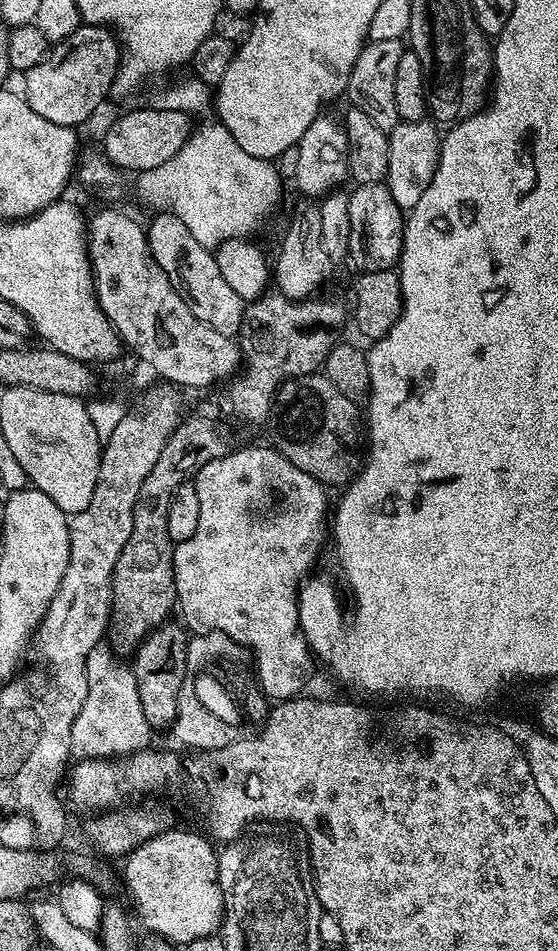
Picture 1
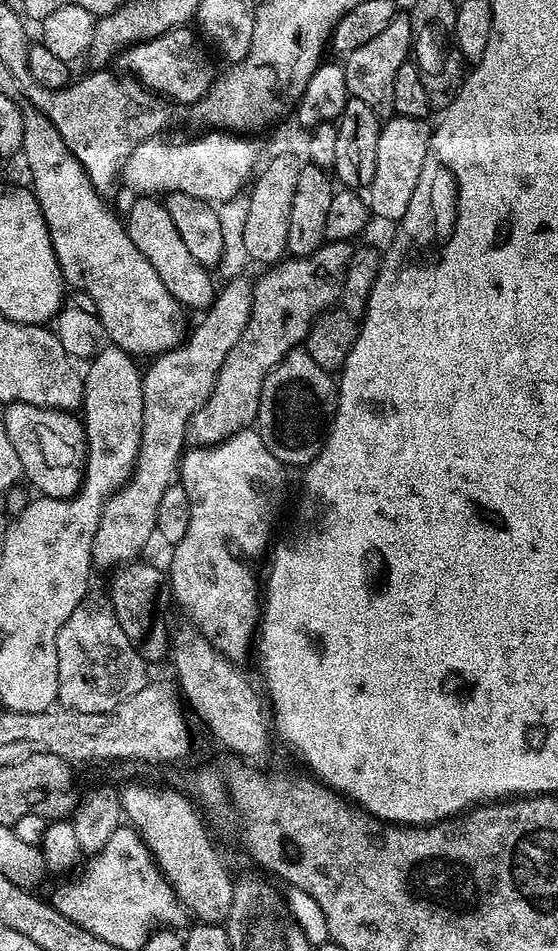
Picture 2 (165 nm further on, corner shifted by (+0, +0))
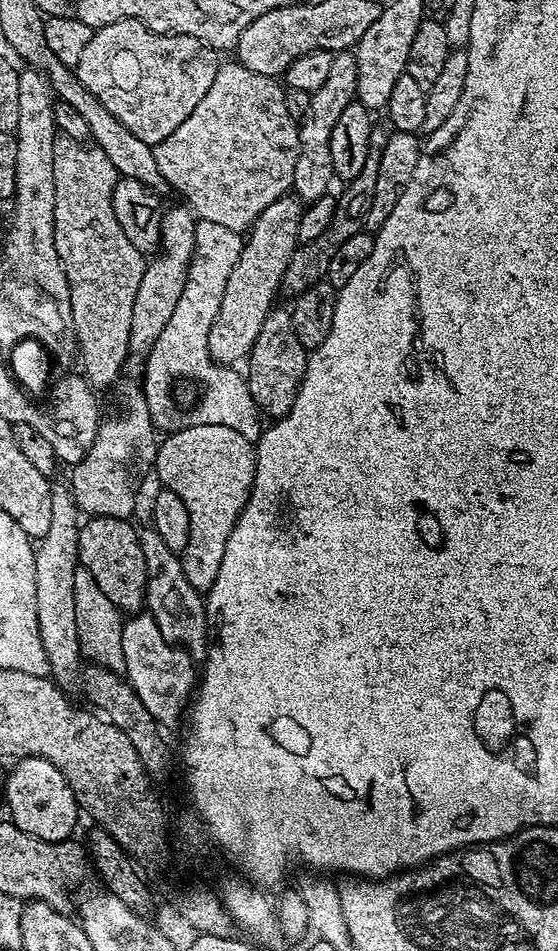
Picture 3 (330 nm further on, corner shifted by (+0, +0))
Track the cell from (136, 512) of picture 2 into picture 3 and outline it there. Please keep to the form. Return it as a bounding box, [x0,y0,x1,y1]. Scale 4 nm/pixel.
[208,195,301,366]

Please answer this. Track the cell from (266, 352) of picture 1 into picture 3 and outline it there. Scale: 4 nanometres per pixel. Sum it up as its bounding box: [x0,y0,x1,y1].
[282,126,389,294]

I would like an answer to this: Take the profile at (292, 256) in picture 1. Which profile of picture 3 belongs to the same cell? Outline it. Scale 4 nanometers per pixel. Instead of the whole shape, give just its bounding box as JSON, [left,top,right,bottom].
[291,51,358,202]

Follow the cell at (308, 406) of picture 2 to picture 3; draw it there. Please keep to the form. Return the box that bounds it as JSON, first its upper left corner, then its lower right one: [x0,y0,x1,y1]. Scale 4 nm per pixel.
[246,307,310,418]

